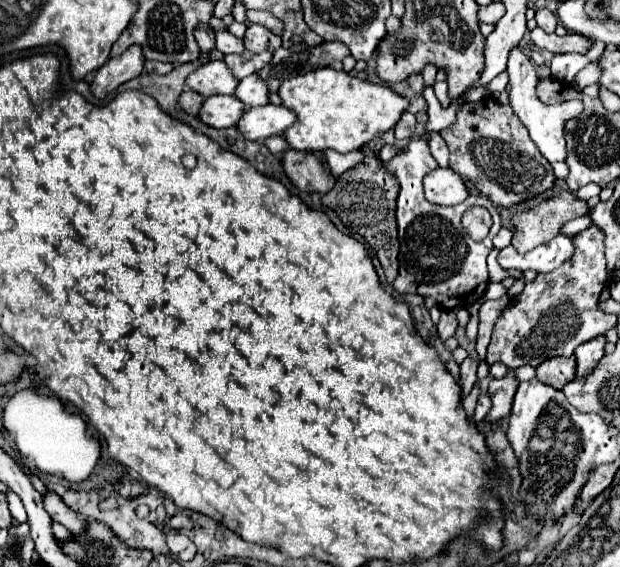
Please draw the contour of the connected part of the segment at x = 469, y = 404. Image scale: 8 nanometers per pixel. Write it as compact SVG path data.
M476 383L470 394L462 401L463 408L466 411L470 421L473 420L473 415L479 395L480 387L479 384Z

